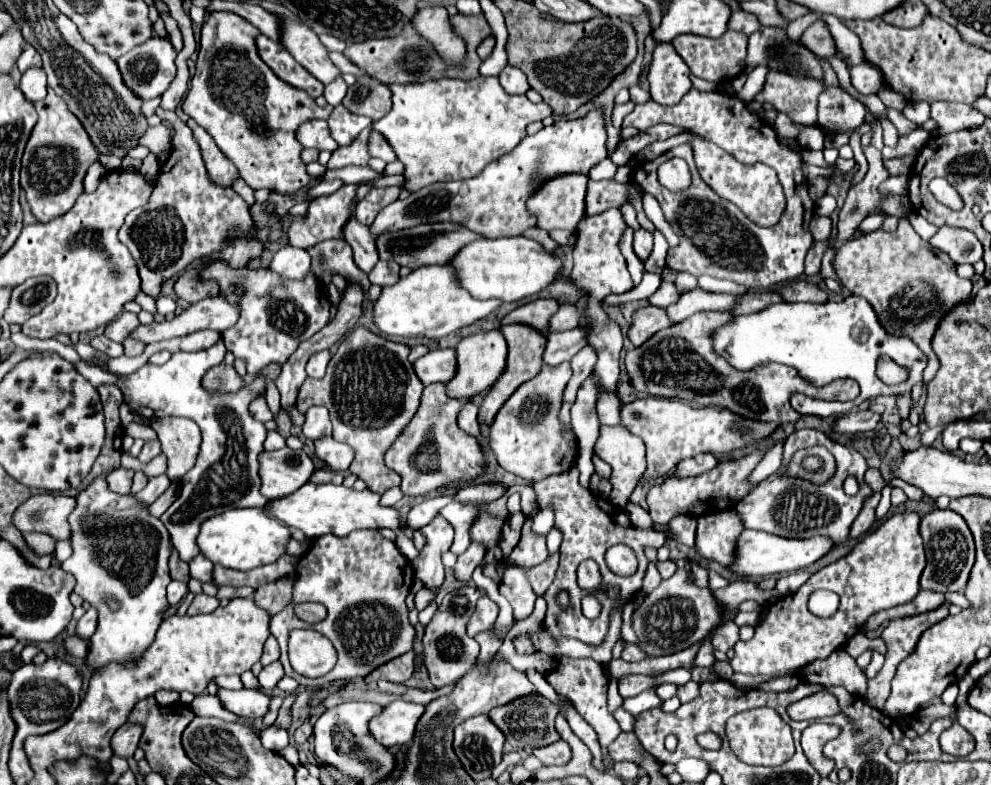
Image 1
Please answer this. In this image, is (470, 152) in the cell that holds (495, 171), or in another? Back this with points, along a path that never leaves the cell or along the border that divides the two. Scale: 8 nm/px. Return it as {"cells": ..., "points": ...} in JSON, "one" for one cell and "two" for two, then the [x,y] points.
{"cells":"two","points":[[411,193],[438,182],[475,178],[484,171],[484,168],[490,162],[495,162],[502,156],[512,152],[527,135]]}

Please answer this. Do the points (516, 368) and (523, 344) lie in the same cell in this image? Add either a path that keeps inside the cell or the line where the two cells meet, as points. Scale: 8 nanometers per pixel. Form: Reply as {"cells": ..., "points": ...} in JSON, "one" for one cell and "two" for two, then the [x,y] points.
{"cells":"one","points":[[519,356]]}

